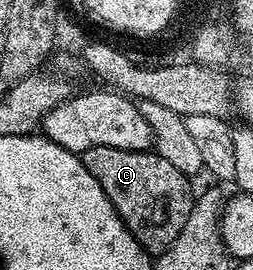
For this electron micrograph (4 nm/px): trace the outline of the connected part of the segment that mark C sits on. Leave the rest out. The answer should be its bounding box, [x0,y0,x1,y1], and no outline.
[79,145,195,253]

